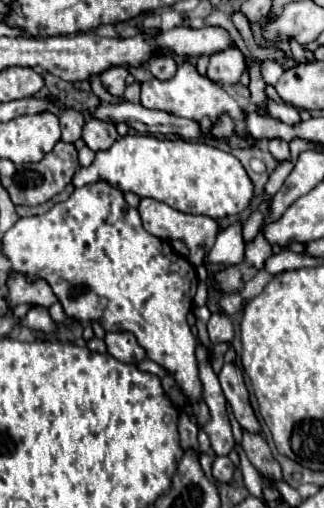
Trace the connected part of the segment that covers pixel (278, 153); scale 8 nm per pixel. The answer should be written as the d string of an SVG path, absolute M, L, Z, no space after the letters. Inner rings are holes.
M269 141L269 151L271 155L277 159L277 161L291 161L291 155L289 155L289 145L285 141Z

